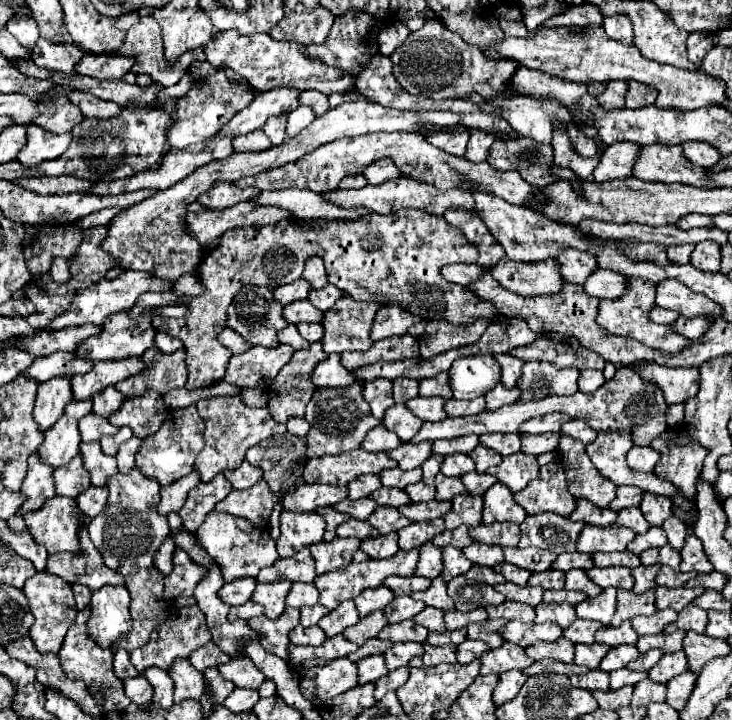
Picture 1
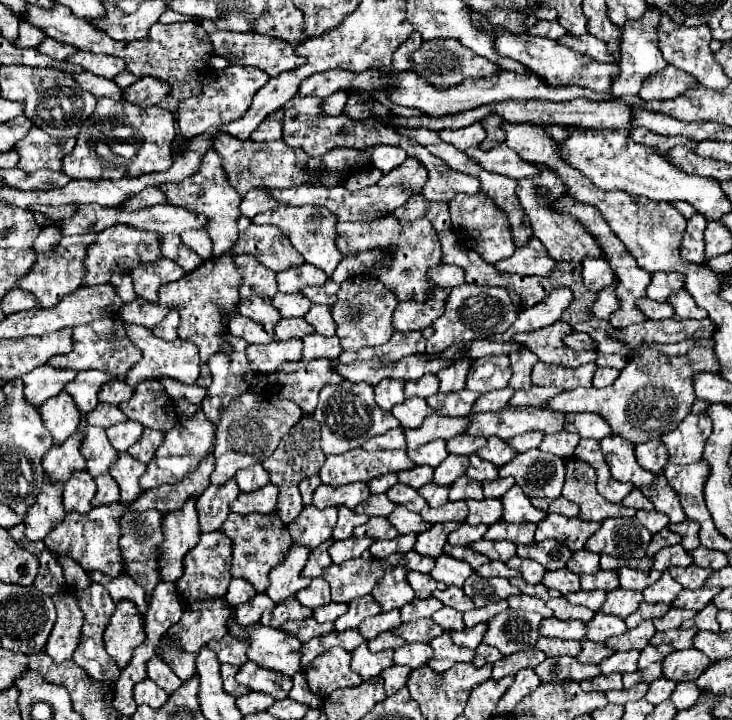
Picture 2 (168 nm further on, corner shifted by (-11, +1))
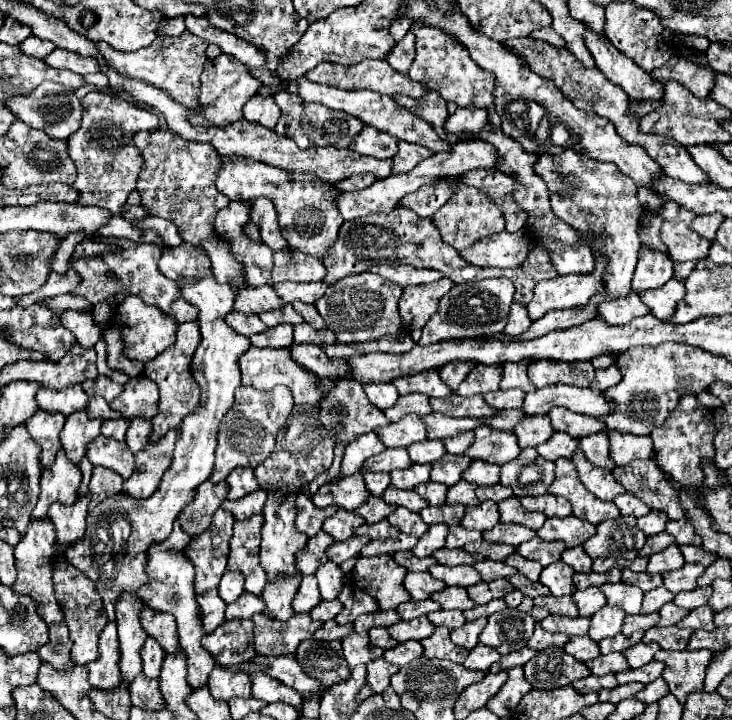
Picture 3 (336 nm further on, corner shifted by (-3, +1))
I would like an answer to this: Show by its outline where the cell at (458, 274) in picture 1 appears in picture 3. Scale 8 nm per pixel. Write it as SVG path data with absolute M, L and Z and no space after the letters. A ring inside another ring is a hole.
M370 266L368 272L380 274L384 280L396 282L398 286L416 286L416 284L430 284L434 280L440 280L442 274L438 274L436 270L428 270L428 268L416 268L416 266Z

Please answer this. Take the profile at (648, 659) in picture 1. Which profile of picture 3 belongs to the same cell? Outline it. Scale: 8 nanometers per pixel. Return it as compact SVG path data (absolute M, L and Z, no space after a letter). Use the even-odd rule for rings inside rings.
M638 642L636 646L632 646L632 648L628 648L628 650L624 650L622 654L626 656L626 660L628 660L628 664L630 664L630 668L640 668L640 666L644 666L644 664L648 664L648 662L652 662L652 658L654 658L654 654L660 650L660 646L658 644L644 644L644 642Z

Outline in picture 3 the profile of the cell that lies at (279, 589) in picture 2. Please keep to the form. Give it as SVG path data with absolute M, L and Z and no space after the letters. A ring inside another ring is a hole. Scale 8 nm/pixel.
M274 490L268 492L268 500L264 506L264 526L262 526L262 544L260 544L260 564L266 570L268 578L276 578L276 576L290 576L290 574L298 574L296 570L296 558L294 554L298 550L304 548L308 536L298 532L294 526L296 520L296 494L286 494L286 496L278 496Z

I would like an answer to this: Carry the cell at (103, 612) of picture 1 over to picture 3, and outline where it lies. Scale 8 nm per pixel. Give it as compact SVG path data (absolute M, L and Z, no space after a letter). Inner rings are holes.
M110 622L100 634L100 658L96 662L86 664L90 686L98 690L118 688L120 684L118 660L120 660L120 652L118 652L116 622Z

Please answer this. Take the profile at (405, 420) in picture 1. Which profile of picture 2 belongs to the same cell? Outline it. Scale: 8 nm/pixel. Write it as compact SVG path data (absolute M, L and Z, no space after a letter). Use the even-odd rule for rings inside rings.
M408 398L402 404L396 404L392 408L392 414L400 420L402 428L420 428L424 418L430 416L434 410L426 404L424 398Z

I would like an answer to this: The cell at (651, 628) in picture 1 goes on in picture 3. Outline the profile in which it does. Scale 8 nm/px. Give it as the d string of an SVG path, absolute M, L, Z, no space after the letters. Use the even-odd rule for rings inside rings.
M668 602L660 608L660 622L658 626L674 626L678 620L682 620L688 614L688 610L678 608L674 602Z

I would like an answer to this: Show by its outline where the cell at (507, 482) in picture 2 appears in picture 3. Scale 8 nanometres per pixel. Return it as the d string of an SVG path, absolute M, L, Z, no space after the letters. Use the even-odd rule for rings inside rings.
M496 484L496 486L478 486L476 488L476 496L478 500L494 500L494 502L502 502L506 498L512 496L512 488L508 486L502 486L502 484Z

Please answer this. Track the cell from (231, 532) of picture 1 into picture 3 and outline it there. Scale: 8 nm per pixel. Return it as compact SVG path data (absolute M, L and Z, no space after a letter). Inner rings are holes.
M262 514L252 516L246 522L234 522L234 536L230 540L230 556L228 556L228 570L238 570L246 578L246 590L260 596L264 584L268 582L264 568L260 566L260 530L264 518Z

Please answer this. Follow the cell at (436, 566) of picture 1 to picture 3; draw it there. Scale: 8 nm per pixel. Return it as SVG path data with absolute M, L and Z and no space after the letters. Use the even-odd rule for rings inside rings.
M436 564L428 570L434 578L446 582L446 584L458 584L458 586L470 586L470 584L476 584L480 582L480 574L472 568L472 566L442 566L442 564Z

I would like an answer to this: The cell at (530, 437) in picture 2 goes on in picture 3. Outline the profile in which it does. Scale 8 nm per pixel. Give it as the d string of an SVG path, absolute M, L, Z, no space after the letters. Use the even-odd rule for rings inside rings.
M548 414L524 416L524 422L520 422L520 426L516 426L514 434L518 436L518 444L522 448L526 448L526 446L538 446L538 444L546 442L554 434L554 428L550 424Z

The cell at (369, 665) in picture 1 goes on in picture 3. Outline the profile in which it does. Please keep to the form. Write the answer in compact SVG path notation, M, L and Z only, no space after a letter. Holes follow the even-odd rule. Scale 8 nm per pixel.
M352 630L348 636L342 638L342 650L350 668L358 664L368 664L384 654L384 650L370 644L368 634L360 634L356 630Z

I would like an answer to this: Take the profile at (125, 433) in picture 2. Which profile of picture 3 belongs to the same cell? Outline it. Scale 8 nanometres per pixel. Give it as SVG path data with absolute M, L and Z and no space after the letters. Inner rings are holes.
M118 418L118 420L106 420L106 422L102 424L102 430L100 430L100 432L102 432L106 438L124 440L128 426L130 426L130 422L128 422L126 418Z

